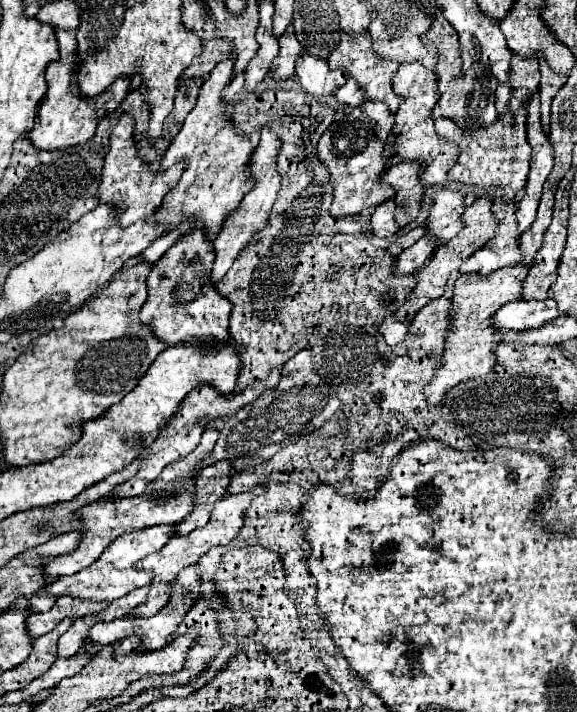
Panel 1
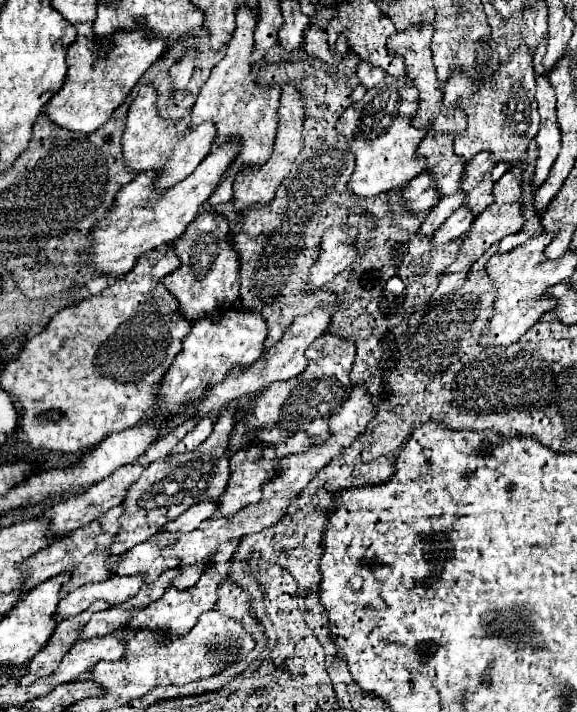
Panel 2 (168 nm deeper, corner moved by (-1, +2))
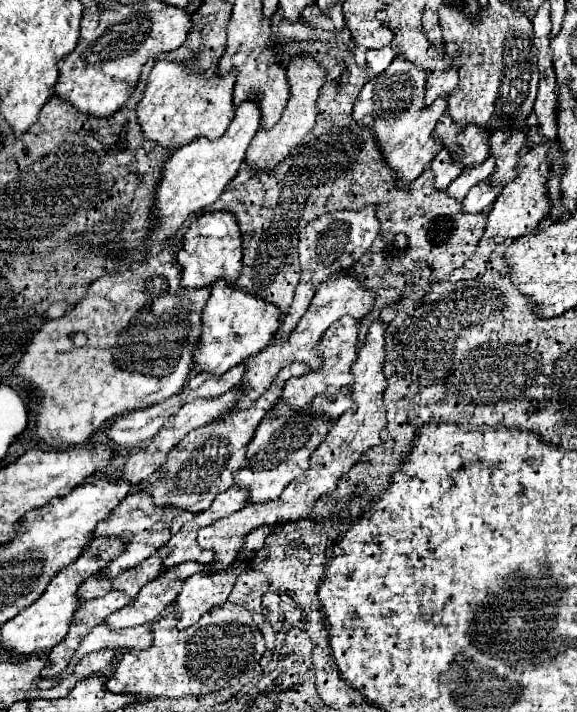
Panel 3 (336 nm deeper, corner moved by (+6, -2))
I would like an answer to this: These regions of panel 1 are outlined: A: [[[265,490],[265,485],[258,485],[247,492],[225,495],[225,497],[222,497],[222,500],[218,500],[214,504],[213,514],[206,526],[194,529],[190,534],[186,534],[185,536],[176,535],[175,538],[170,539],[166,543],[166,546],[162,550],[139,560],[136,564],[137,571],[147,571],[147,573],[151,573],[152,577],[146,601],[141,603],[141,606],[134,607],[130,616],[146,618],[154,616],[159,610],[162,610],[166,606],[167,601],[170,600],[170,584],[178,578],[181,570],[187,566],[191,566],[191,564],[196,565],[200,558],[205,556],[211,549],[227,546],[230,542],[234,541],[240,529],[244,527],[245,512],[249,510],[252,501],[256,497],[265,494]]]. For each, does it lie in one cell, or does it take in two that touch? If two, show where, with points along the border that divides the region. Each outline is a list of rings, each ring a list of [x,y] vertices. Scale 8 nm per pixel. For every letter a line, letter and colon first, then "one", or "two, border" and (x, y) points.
A: one

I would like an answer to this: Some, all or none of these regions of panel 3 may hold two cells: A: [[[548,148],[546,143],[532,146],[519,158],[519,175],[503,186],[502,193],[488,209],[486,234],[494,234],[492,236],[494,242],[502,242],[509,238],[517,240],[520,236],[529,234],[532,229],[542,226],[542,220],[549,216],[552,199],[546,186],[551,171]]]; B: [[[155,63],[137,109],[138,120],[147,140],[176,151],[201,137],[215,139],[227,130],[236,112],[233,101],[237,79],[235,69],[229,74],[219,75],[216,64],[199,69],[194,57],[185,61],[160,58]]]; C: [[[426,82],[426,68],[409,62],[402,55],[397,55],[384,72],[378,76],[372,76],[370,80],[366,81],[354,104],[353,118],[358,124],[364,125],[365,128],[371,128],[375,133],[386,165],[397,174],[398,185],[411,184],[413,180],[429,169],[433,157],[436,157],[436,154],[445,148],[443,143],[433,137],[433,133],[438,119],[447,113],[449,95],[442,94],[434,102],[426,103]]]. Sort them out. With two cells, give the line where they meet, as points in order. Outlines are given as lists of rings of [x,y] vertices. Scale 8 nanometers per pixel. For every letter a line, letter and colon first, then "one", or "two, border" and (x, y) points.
A: one
B: one
C: one

